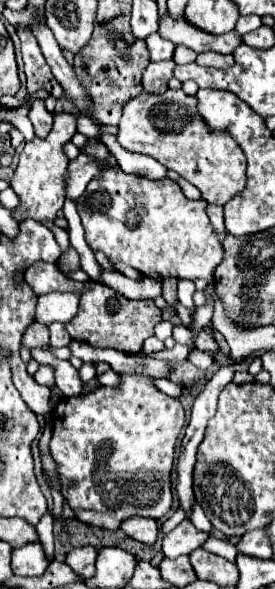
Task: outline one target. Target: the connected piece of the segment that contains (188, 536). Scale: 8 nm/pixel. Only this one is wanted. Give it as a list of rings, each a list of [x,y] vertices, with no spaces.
[[[183,520],[169,534],[163,536],[163,554],[167,558],[177,558],[183,554],[191,554],[209,538],[207,532],[197,530],[191,520]]]

